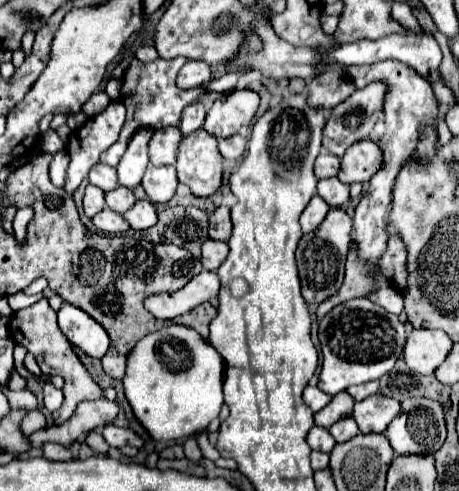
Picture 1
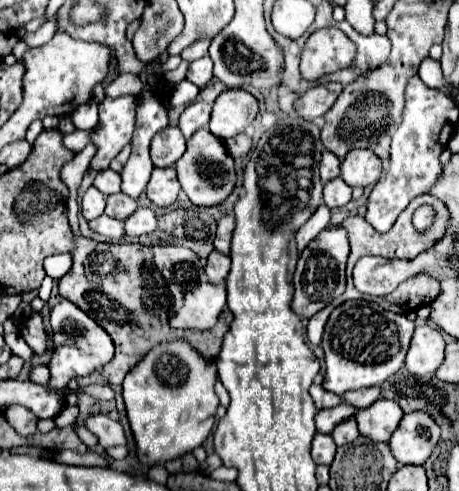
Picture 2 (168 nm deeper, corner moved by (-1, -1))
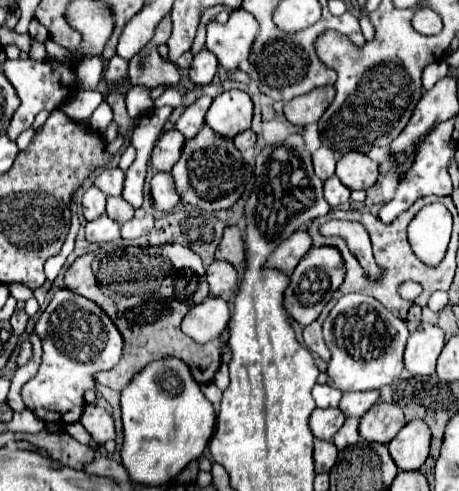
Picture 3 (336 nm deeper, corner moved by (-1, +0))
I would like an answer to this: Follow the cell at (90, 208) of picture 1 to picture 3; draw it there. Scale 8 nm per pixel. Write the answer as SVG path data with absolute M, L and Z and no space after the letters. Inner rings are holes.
M94 185L88 187L86 193L82 195L82 209L84 209L84 217L88 221L104 215L104 205L106 205L106 195Z

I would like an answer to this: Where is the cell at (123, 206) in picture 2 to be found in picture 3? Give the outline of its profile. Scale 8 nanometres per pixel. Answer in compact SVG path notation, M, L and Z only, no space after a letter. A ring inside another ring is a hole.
M108 197L106 199L106 215L110 219L114 219L118 225L122 225L134 217L134 207L124 197Z

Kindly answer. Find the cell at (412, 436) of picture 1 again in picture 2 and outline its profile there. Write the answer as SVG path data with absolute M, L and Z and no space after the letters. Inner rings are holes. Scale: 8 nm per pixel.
M410 412L400 420L388 446L398 464L422 466L430 458L438 438L440 428L426 412Z

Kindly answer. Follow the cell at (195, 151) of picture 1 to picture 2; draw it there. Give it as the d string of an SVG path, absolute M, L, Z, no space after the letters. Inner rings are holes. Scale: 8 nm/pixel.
M198 130L190 140L184 156L176 162L176 172L182 190L196 206L218 206L234 190L236 184L236 166L234 158L226 152L226 146L210 130Z

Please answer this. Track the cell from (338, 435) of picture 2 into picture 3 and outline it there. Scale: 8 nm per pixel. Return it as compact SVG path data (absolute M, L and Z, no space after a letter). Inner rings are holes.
M350 417L346 419L346 423L338 429L338 433L334 435L334 445L338 449L344 449L348 445L354 445L358 443L358 419Z

